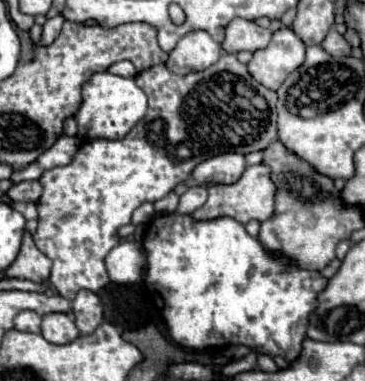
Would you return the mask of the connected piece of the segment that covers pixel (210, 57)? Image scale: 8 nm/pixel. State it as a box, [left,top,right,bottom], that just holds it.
[166,30,222,74]

